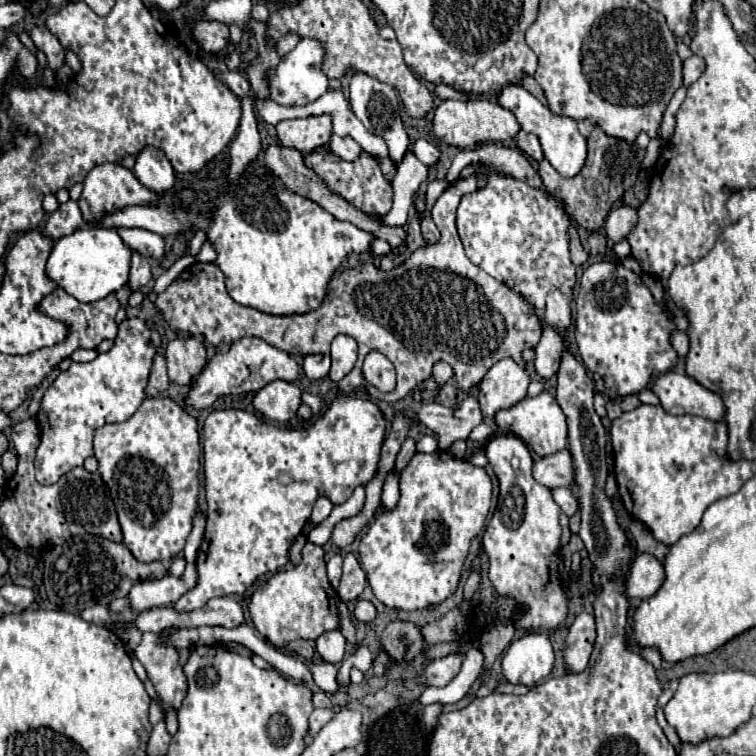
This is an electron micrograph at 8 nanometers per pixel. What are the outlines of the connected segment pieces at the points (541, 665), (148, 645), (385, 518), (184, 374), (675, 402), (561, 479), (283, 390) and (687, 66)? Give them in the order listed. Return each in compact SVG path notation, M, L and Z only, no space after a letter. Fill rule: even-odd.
M529 631L525 633L523 637L515 639L507 653L503 655L501 659L501 665L503 665L503 675L509 683L515 683L515 685L527 685L527 687L533 687L537 681L541 679L547 679L551 669L553 669L553 647L551 647L551 641L547 637L547 633L541 633L541 631Z
M169 627L161 633L143 633L143 639L135 649L137 659L145 667L157 691L157 701L163 711L167 711L169 707L179 709L187 693L187 677L183 673L183 667L179 665L179 649L173 645L157 643L159 637L165 637L173 631L175 627Z
M441 449L429 455L415 453L409 465L401 473L401 499L397 507L393 511L379 509L375 521L369 525L359 545L359 563L367 575L367 581L375 597L391 609L415 611L415 609L425 609L429 605L439 605L449 595L453 595L461 579L463 561L467 557L471 539L475 539L485 528L485 519L491 507L491 489L493 485L485 469L471 465L467 459L453 457L449 451L441 451ZM421 533L425 533L423 551L433 557L425 557L425 553L417 549L417 541L421 541ZM443 541L445 541L445 549L437 549Z
M195 337L173 339L165 347L169 379L177 385L191 385L191 381L205 367L205 347Z
M669 371L657 377L653 391L661 399L661 405L671 415L699 415L709 421L725 421L723 399L699 385L689 375Z
M563 449L553 455L541 457L533 465L533 477L535 477L535 481L539 481L541 485L545 485L549 489L569 487L575 477L571 453L567 449Z
M271 381L259 389L251 399L255 411L263 413L271 421L289 421L295 417L297 407L301 405L301 389L295 383Z
M691 55L683 63L683 87L687 89L691 83L695 83L701 77L703 69L705 69L705 61L701 57L697 57L697 55Z

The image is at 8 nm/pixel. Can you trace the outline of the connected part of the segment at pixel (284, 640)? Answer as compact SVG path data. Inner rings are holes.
M307 541L303 547L303 561L299 565L279 571L269 581L255 587L249 599L249 617L259 635L265 637L273 647L285 649L285 645L295 639L315 641L321 633L339 629L337 593L327 579L323 555L321 545Z

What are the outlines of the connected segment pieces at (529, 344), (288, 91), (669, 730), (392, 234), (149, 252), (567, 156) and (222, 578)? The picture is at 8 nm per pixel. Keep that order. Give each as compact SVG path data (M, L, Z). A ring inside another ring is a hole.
M475 177L451 183L431 209L431 219L441 231L441 239L435 245L417 249L403 265L393 267L391 271L381 271L371 263L345 269L331 279L327 297L317 311L277 317L239 305L229 297L225 275L215 263L193 263L187 267L163 293L157 295L155 305L173 329L203 335L205 341L215 345L221 353L241 337L259 337L291 355L327 353L335 335L349 335L359 345L359 359L353 371L339 381L339 389L345 393L349 393L349 389L355 391L365 387L373 399L395 403L429 379L437 361L449 363L455 387L469 393L491 365L505 357L511 357L517 365L525 367L521 353L525 349L535 349L543 331L533 307L505 283L499 283L473 265L463 251L455 227L455 211L461 197L479 187L483 187L483 179ZM373 349L381 351L397 369L397 387L391 393L373 389L361 373L363 359ZM399 353L405 353L405 361L399 359Z
M301 39L299 45L281 59L281 65L277 65L275 73L269 79L271 85L271 99L277 101L279 105L307 105L313 103L315 99L319 99L321 95L327 93L327 83L329 79L325 77L325 73L321 71L321 63L323 63L323 55L325 51L321 49L321 45L313 39Z
M657 709L657 721L659 721L659 725L663 727L663 731L665 731L667 739L671 741L671 745L673 745L675 749L679 749L679 747L681 747L681 741L679 741L679 737L677 737L675 729L665 721L665 717L663 717L663 709Z
M267 145L267 147L263 149L263 157L265 157L265 163L273 169L273 173L283 181L285 187L289 187L293 193L297 193L297 195L301 195L301 197L307 197L307 199L315 201L317 205L321 205L321 209L329 211L329 213L331 213L333 217L337 217L339 221L349 221L349 223L357 225L359 229L365 229L365 231L377 235L379 239L385 239L391 247L399 247L401 243L405 243L405 229L403 229L403 227L385 227L385 225L381 225L381 221L379 221L377 217L369 217L369 215L357 211L357 209L355 209L353 205L349 205L345 199L341 199L339 195L331 193L331 191L327 189L327 185L325 185L311 169L305 167L305 163L303 163L303 159L301 159L301 153L299 153L297 149L293 149L293 147L283 147L283 145Z
M115 229L117 235L123 239L123 243L131 249L137 251L143 257L149 259L161 259L163 257L163 237L157 233L151 233L147 229Z
M505 85L497 97L497 103L505 109L509 109L523 131L527 133L533 133L539 137L541 141L541 149L543 149L543 155L545 159L563 175L563 177L575 177L577 171L581 171L583 163L585 163L585 157L587 157L587 143L583 139L583 135L579 133L577 129L577 121L571 119L571 117L561 117L561 115L555 115L549 111L549 107L545 107L535 95L531 95L525 87L521 85Z
M337 397L333 399L331 407L311 425L311 429L279 429L271 423L267 423L265 419L259 419L257 415L249 413L249 411L241 411L241 409L223 409L223 411L213 411L203 427L203 455L205 455L205 493L207 493L207 531L205 531L205 539L199 547L199 557L197 557L197 571L199 571L199 581L195 585L195 589L191 589L189 593L181 595L175 603L173 609L177 613L183 611L195 611L201 609L211 597L219 597L219 595L243 595L261 575L265 573L275 573L281 567L285 567L285 563L289 561L287 551L289 545L293 543L293 539L303 531L305 523L309 521L311 515L311 507L315 505L317 497L329 497L329 501L333 505L341 505L349 499L349 495L353 493L353 489L357 485L367 485L373 479L373 473L377 473L377 461L381 459L381 445L385 439L385 419L381 409L367 399L359 399L359 397Z

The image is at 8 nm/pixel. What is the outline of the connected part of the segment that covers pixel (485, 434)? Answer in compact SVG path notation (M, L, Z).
M482 422L480 425L475 427L469 435L469 440L471 441L485 441L487 440L493 432L493 424L488 422Z

